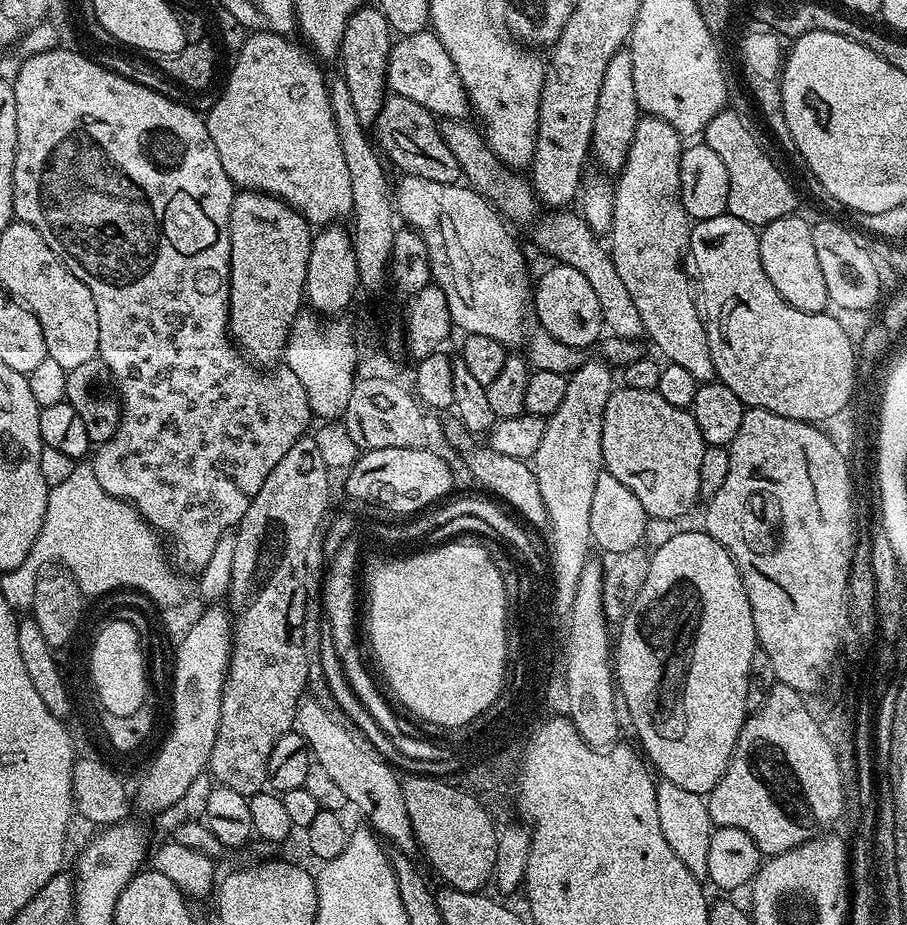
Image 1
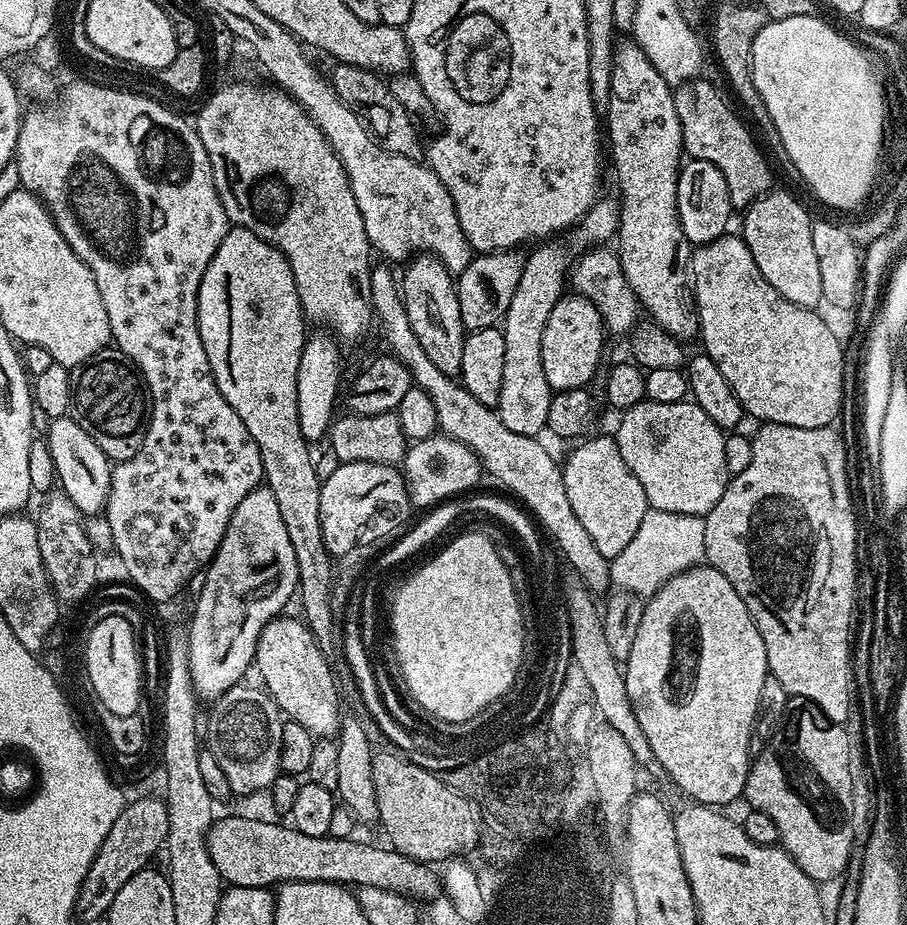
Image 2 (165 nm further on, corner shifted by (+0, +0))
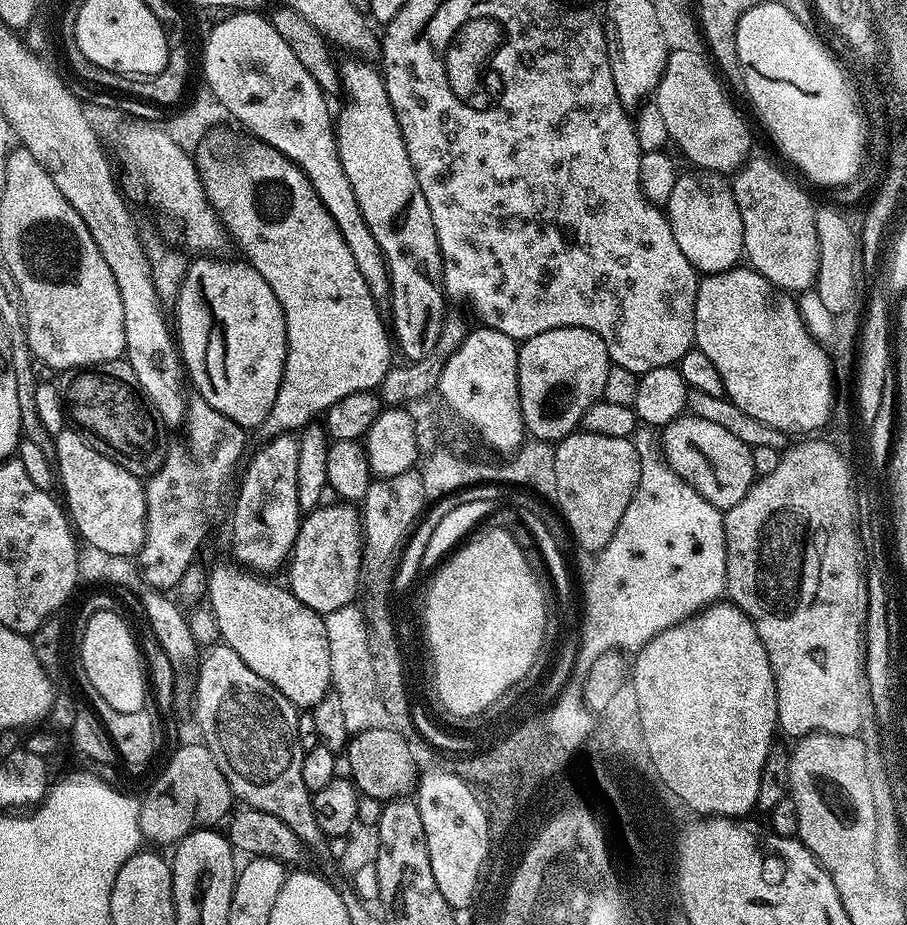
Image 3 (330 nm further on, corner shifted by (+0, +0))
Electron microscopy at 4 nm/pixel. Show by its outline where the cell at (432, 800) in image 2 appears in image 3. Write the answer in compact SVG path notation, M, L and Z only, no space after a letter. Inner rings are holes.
M366 729L355 733L346 745L350 779L363 795L381 802L404 798L413 791L418 780L418 767L409 747L392 729Z

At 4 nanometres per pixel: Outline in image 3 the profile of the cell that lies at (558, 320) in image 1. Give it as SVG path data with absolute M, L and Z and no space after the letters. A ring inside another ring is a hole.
M562 326L534 334L519 345L518 394L529 437L559 442L581 427L586 410L604 395L610 367L606 342L582 326Z

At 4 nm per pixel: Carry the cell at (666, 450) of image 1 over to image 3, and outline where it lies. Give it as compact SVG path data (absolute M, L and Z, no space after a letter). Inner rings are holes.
M691 414L682 415L674 422L664 425L662 435L664 463L679 480L698 490L698 494L706 498L706 502L718 509L727 510L738 506L738 502L746 498L757 479L752 449L746 446L746 442L734 438L734 434L715 422L706 422L706 418Z

